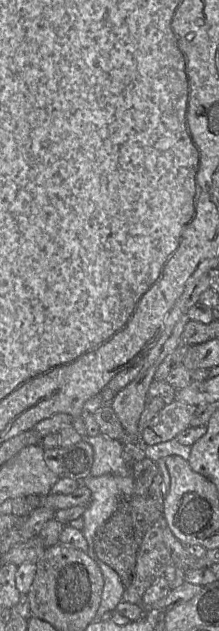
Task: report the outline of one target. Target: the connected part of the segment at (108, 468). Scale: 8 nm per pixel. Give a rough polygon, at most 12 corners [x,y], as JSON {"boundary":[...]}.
{"boundary":[[99,434],[83,437],[93,449],[90,475],[126,476],[123,443]]}

